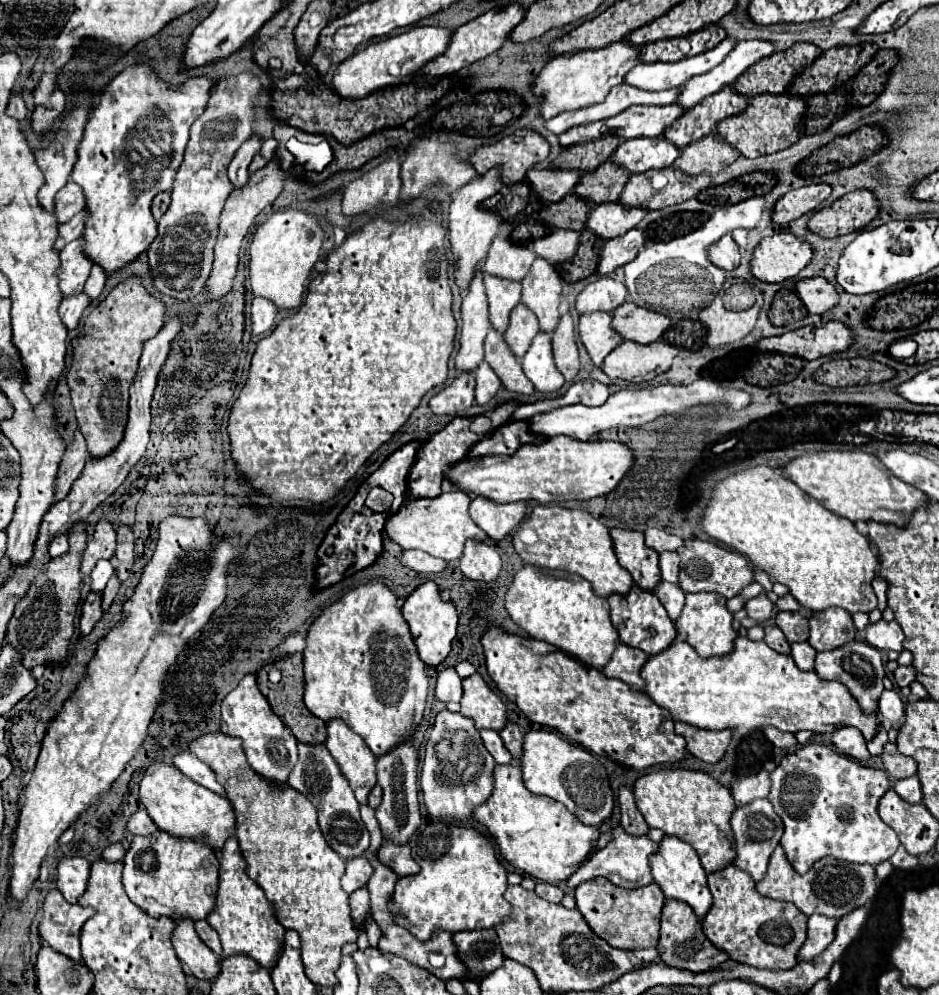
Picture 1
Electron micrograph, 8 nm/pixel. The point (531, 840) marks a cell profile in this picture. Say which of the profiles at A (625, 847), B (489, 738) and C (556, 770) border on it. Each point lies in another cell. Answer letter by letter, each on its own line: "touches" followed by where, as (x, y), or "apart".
A: touches (581, 865)
B: touches (504, 764)
C: touches (553, 800)

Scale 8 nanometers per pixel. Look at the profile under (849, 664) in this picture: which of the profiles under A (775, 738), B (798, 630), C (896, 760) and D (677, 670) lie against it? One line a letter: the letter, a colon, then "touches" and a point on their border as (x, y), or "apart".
A: apart
B: apart
C: apart
D: touches (847, 688)

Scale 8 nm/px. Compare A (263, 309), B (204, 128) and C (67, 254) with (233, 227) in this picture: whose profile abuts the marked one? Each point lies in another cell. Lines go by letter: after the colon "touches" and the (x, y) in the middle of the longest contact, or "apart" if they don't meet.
A: apart
B: touches (215, 240)
C: apart

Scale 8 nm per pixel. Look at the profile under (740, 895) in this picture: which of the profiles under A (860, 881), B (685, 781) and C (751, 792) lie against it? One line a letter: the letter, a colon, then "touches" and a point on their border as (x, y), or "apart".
A: touches (780, 900)
B: touches (721, 869)
C: apart

